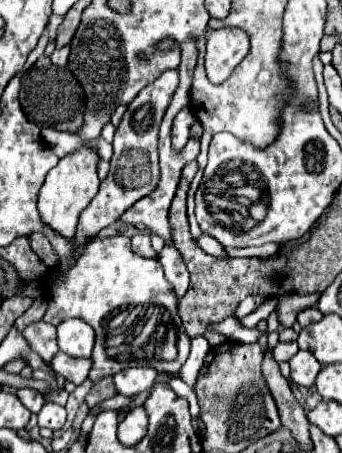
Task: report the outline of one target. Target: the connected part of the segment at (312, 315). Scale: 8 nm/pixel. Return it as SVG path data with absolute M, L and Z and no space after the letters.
M316 307L304 309L304 311L298 315L298 323L300 323L302 327L306 327L306 325L310 325L310 323L316 323L316 321L320 321L320 319L322 319L322 313L320 313Z

